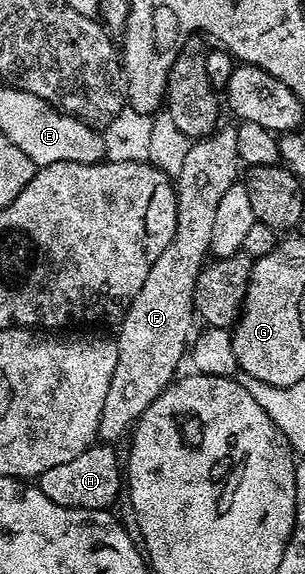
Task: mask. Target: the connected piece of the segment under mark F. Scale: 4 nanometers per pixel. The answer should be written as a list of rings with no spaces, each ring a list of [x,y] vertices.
[[[233,124],[220,125],[213,134],[195,140],[184,157],[183,168],[174,179],[176,231],[172,233],[172,241],[168,241],[164,253],[156,257],[156,265],[152,265],[144,285],[140,285],[140,293],[136,293],[117,328],[116,373],[112,373],[112,385],[108,385],[108,397],[104,397],[98,426],[98,439],[103,443],[117,444],[117,439],[125,431],[127,434],[148,405],[152,405],[158,394],[170,386],[182,354],[187,354],[188,340],[192,335],[190,318],[194,319],[196,315],[194,286],[210,255],[212,229],[216,226],[220,199],[237,182],[238,167],[237,131]]]

